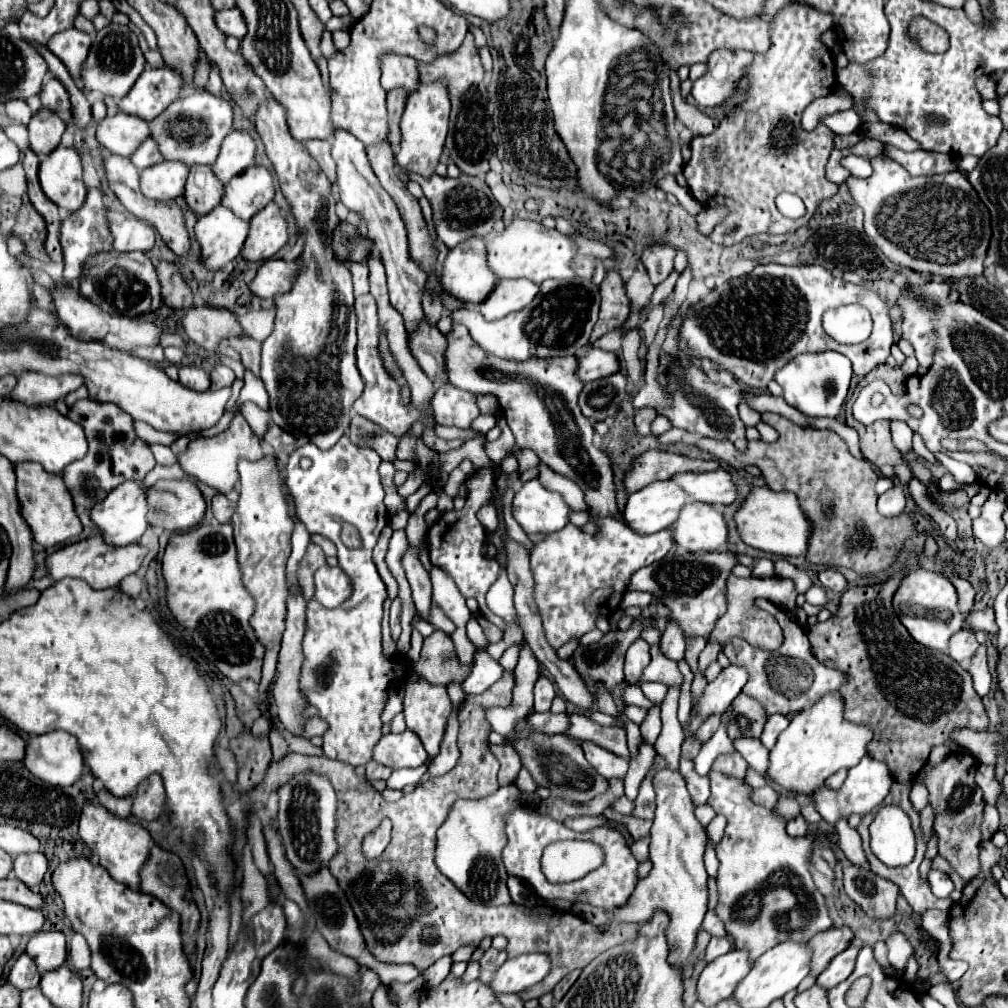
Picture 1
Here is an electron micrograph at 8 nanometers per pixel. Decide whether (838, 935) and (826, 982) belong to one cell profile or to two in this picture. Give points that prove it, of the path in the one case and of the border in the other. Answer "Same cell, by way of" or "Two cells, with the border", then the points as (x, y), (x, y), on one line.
Two cells, with the border (818, 977), (837, 954), (846, 950), (855, 942)

